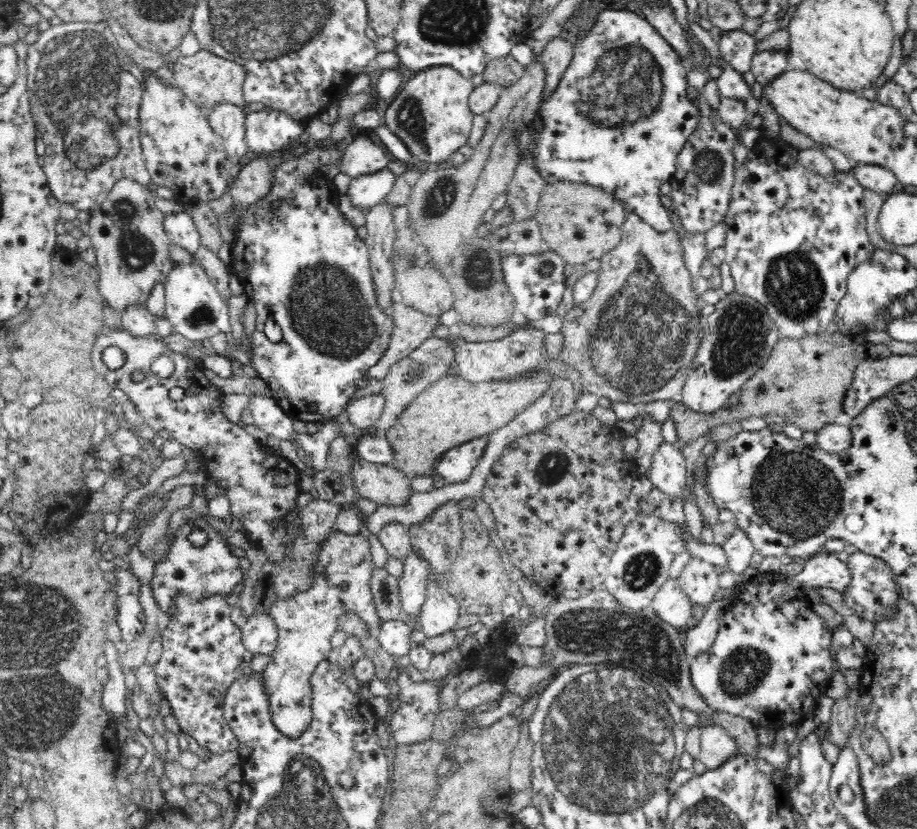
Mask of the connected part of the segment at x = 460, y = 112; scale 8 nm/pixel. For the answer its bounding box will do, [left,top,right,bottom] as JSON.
[382,66,474,167]

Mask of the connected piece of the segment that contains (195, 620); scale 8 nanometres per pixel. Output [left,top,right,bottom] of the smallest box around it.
[154,593,253,755]

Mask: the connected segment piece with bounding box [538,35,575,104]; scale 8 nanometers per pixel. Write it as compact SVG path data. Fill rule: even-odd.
M560 35L552 39L546 46L545 51L538 60L544 68L544 94L542 94L542 104L558 86L562 75L566 73L575 53L574 46L570 41Z

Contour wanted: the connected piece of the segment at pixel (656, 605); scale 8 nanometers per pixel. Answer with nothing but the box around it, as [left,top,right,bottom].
[651,579,693,631]

